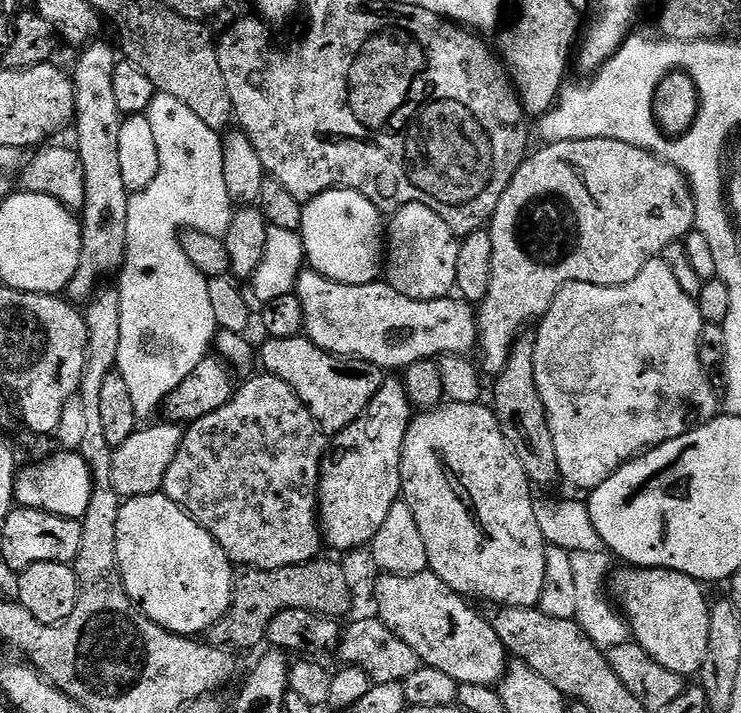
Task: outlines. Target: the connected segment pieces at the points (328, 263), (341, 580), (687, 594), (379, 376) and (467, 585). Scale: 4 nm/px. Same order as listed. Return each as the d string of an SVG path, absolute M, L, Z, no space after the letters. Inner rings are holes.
M332 188L307 201L299 234L304 239L304 254L311 271L339 284L362 286L377 283L381 279L382 265L386 260L386 228L383 223L380 225L380 220L382 213L374 206L374 202L349 188Z
M317 558L298 566L282 566L278 570L241 567L235 573L232 582L232 601L228 607L228 612L213 628L208 629L206 633L207 643L227 646L232 650L248 648L251 644L261 643L263 645L274 614L278 614L282 610L290 610L291 608L310 610L311 612L317 612L320 616L344 618L344 615L352 608L352 584L348 581L348 572L342 565L335 564L332 560L324 559Z
M622 568L618 572L611 577L610 590L626 615L635 643L640 644L660 666L665 666L679 676L690 678L690 675L697 675L706 657L710 633L711 605L706 600L703 585L689 575L665 568Z
M301 334L294 338L268 338L258 348L258 360L269 376L282 378L298 398L310 410L316 424L326 434L342 431L354 422L370 406L374 394L382 386L385 373L376 364L354 360L347 356L335 356L310 342Z
M441 403L439 408L430 408L413 415L412 424L404 435L402 446L402 482L400 483L402 499L414 510L414 522L418 522L418 530L422 530L422 543L426 546L426 558L428 567L435 576L442 578L450 590L457 592L459 596L476 600L489 600L495 606L505 608L534 608L539 605L542 598L542 586L546 582L546 543L542 531L538 528L537 519L534 518L534 485L528 479L526 470L522 470L522 462L518 462L518 454L506 442L506 438L500 432L496 421L496 414L491 407L483 403L478 404L453 404ZM440 458L458 458L458 474L478 474L478 476L444 476L440 468Z

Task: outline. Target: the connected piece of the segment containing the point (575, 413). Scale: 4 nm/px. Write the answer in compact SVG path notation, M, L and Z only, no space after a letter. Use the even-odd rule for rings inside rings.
M663 258L646 262L646 266L638 270L638 278L633 278L622 286L594 286L586 282L563 284L556 292L554 302L550 302L543 316L539 317L538 324L540 329L534 332L534 378L538 382L538 394L542 394L542 402L546 406L550 434L554 434L554 454L558 454L558 470L563 483L585 490L596 488L628 460L649 448L657 448L662 442L686 434L693 422L711 420L717 415L718 392L712 389L712 384L708 381L711 380L709 373L705 372L700 361L700 335L704 329L704 319L696 305L696 297L686 294L686 290L678 286L678 278L674 278L670 266L666 266Z

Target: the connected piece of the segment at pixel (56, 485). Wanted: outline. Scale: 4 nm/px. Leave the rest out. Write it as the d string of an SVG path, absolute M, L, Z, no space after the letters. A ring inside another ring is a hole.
M58 450L46 460L36 462L17 471L15 503L22 508L41 509L58 517L83 519L90 504L92 475L85 460L74 450Z

